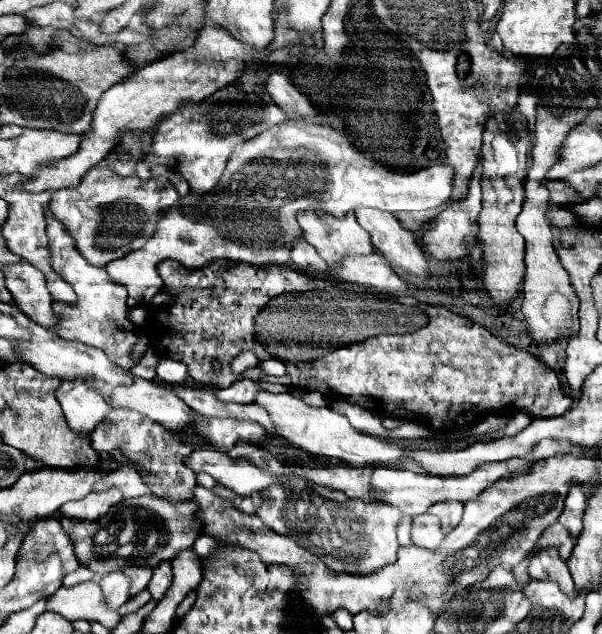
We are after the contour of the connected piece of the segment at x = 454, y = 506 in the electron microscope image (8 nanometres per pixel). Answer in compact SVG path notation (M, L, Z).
M441 501L441 503L433 503L427 513L433 513L441 519L441 525L445 529L455 527L461 521L461 513L463 513L463 505L457 501Z

